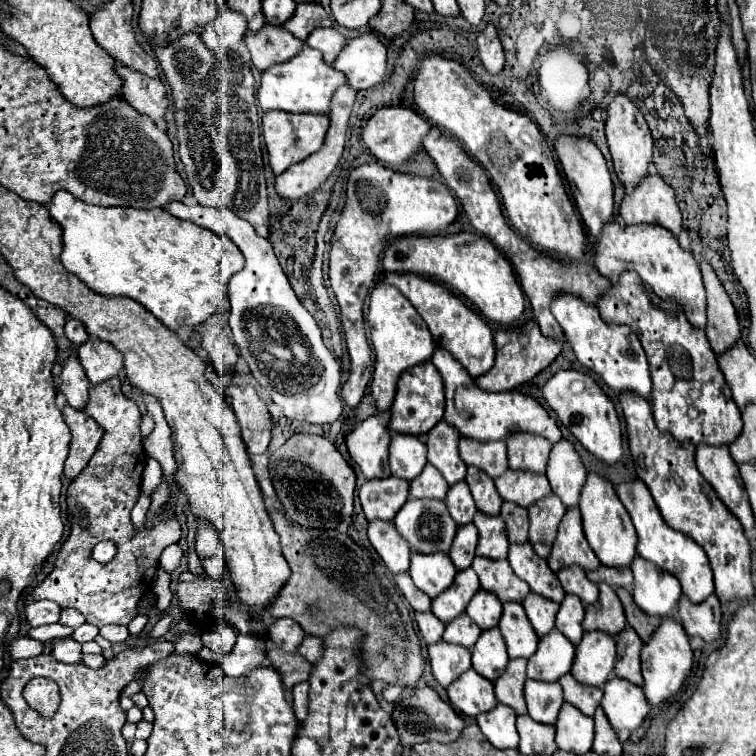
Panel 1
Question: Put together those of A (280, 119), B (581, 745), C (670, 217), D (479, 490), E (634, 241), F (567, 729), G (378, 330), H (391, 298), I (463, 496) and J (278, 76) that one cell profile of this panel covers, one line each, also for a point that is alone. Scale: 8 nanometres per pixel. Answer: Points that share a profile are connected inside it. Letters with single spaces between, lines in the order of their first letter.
A
B F
C
D
E
G H
I
J

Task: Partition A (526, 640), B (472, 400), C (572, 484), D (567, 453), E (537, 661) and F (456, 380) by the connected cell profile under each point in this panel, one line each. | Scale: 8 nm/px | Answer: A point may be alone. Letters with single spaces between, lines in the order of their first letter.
A
B F
C D
E

